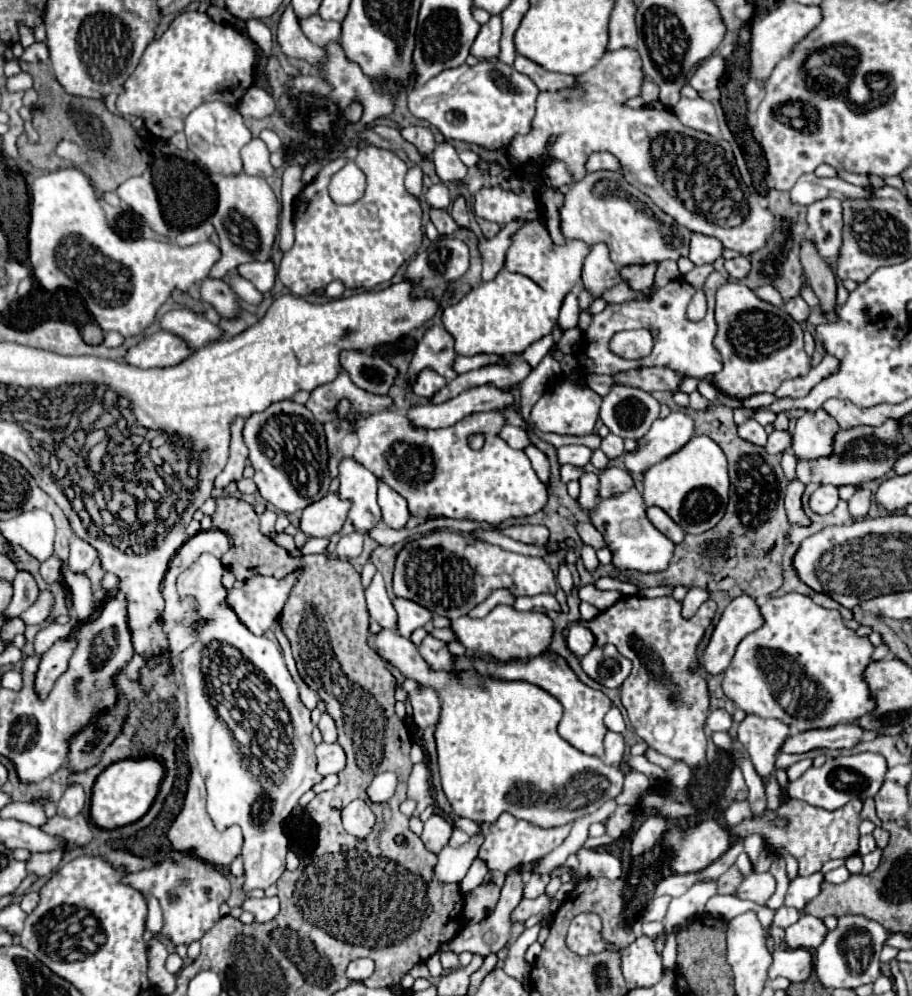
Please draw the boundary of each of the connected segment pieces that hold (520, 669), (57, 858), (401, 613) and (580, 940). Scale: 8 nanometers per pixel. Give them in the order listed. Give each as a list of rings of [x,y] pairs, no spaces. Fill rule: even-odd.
[[[547,651],[547,653],[531,659],[529,663],[509,661],[505,665],[499,665],[497,661],[489,661],[487,673],[493,677],[499,677],[499,679],[507,679],[507,681],[527,681],[533,685],[541,685],[545,691],[549,691],[553,697],[557,697],[563,706],[563,716],[557,728],[559,735],[567,743],[571,743],[575,749],[579,749],[587,755],[603,757],[603,753],[605,753],[603,737],[607,733],[607,727],[603,725],[603,717],[611,709],[611,701],[601,691],[595,691],[595,689],[583,685],[559,655]]]
[[[61,851],[33,853],[31,859],[27,861],[27,865],[29,865],[29,871],[31,873],[37,873],[39,877],[43,877],[43,875],[49,875],[51,871],[55,871],[59,867],[61,859],[63,859],[63,853]]]
[[[393,599],[393,605],[395,605],[395,611],[397,611],[397,617],[399,617],[399,635],[403,637],[409,637],[417,627],[423,627],[427,621],[431,621],[431,613],[429,609],[417,605],[415,601],[409,601],[409,599]]]
[[[581,913],[571,921],[569,933],[567,933],[567,947],[575,951],[577,955],[591,955],[605,949],[613,949],[603,935],[601,935],[603,923],[597,913]]]

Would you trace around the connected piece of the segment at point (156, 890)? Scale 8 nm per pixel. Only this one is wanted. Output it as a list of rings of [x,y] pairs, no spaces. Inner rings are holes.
[[[183,853],[181,861],[165,861],[163,865],[157,865],[153,869],[129,873],[121,881],[125,881],[125,885],[131,885],[133,889],[147,891],[153,897],[157,897],[157,901],[163,909],[161,933],[167,939],[171,939],[171,943],[175,947],[177,945],[189,945],[189,943],[201,939],[221,919],[219,907],[231,895],[229,879],[223,877],[213,865],[199,861],[189,853]],[[171,895],[177,895],[177,901],[171,901],[169,899]]]

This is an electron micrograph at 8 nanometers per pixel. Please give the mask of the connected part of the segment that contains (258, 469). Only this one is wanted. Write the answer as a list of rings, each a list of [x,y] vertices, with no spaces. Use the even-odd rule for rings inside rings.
[[[285,399],[273,403],[263,413],[253,413],[253,417],[245,421],[243,441],[255,469],[253,481],[263,499],[273,507],[285,513],[295,513],[327,495],[331,477],[327,471],[329,451],[325,431],[323,423],[317,421],[305,405]]]

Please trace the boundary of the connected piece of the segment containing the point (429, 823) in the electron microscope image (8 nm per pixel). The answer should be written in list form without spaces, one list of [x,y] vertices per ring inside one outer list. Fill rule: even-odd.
[[[431,815],[427,821],[425,821],[425,829],[423,829],[423,835],[421,835],[421,841],[425,843],[425,847],[437,855],[441,853],[441,849],[445,845],[449,845],[449,839],[451,839],[451,831],[453,831],[453,825],[443,819],[441,815]]]

